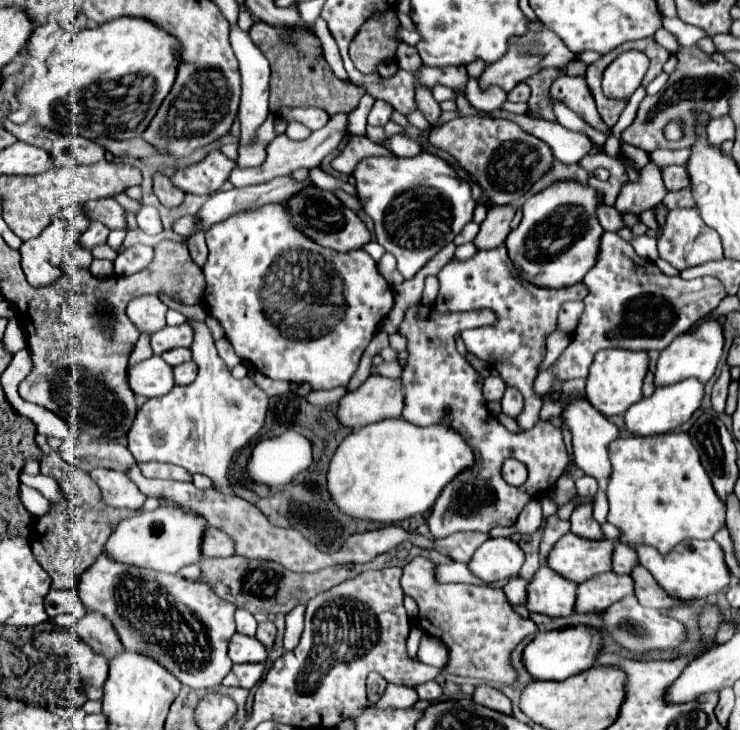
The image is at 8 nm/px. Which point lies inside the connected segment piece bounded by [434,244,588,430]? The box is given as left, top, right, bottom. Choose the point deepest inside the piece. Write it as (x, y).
(525, 314)

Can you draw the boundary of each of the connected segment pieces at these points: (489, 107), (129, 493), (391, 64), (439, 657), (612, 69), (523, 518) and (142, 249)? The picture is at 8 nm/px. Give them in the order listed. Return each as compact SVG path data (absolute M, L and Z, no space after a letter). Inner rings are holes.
M470 78L466 84L466 100L470 102L472 108L480 112L490 112L500 108L507 100L507 93L498 86L490 86L488 90L478 88L478 80Z
M92 470L92 480L96 480L102 502L112 508L140 510L146 496L136 488L136 484L120 470Z
M390 58L390 60L386 60L386 62L382 62L382 64L376 66L376 74L380 78L392 78L396 72L398 72L398 64L396 64L394 58Z
M428 634L422 636L420 640L420 648L418 648L418 654L416 658L422 662L422 664L428 664L428 666L436 666L436 668L444 668L444 664L448 662L448 650L444 648L444 644Z
M630 50L616 58L604 72L602 90L608 98L628 98L640 86L648 70L648 58L642 52Z
M531 500L522 510L511 531L518 533L532 534L541 528L543 514L541 502Z
M136 244L132 248L126 248L114 260L114 274L124 276L124 274L138 272L144 268L144 264L152 262L152 256L154 256L154 250L144 244Z

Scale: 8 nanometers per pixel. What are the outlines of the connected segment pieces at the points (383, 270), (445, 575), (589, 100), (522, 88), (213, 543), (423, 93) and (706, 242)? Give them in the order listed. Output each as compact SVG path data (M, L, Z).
M384 254L382 260L378 262L378 268L380 268L380 274L388 280L388 284L398 286L404 282L404 276L400 276L400 272L396 270L396 258L392 254Z
M450 562L450 564L440 564L436 566L436 572L434 572L436 580L440 582L468 582L468 584L484 584L480 582L470 570L466 564L462 562Z
M562 74L550 88L550 94L554 100L566 104L570 110L574 110L584 122L588 122L592 128L604 132L610 136L610 128L600 120L600 114L596 110L594 98L586 86L584 78L570 78Z
M520 82L520 84L508 94L508 100L510 100L510 102L528 102L528 98L530 98L530 88L528 88L528 84L524 84L524 82Z
M208 526L202 542L202 556L234 556L234 540L224 530Z
M422 84L416 86L416 106L430 124L436 124L436 118L440 116L438 102L432 98L432 92L428 88L424 88Z
M676 208L668 212L668 220L664 220L662 226L662 236L658 238L658 256L678 270L724 258L720 236L700 220L696 208Z

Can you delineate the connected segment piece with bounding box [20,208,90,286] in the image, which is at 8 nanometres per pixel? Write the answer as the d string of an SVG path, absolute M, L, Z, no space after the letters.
M64 208L52 218L52 224L38 238L24 242L20 246L20 255L21 267L26 280L32 286L48 286L50 282L60 278L62 276L62 260L64 260L66 246L74 244L76 238L80 238L80 234L84 234L88 224L90 224L90 220L80 208Z

